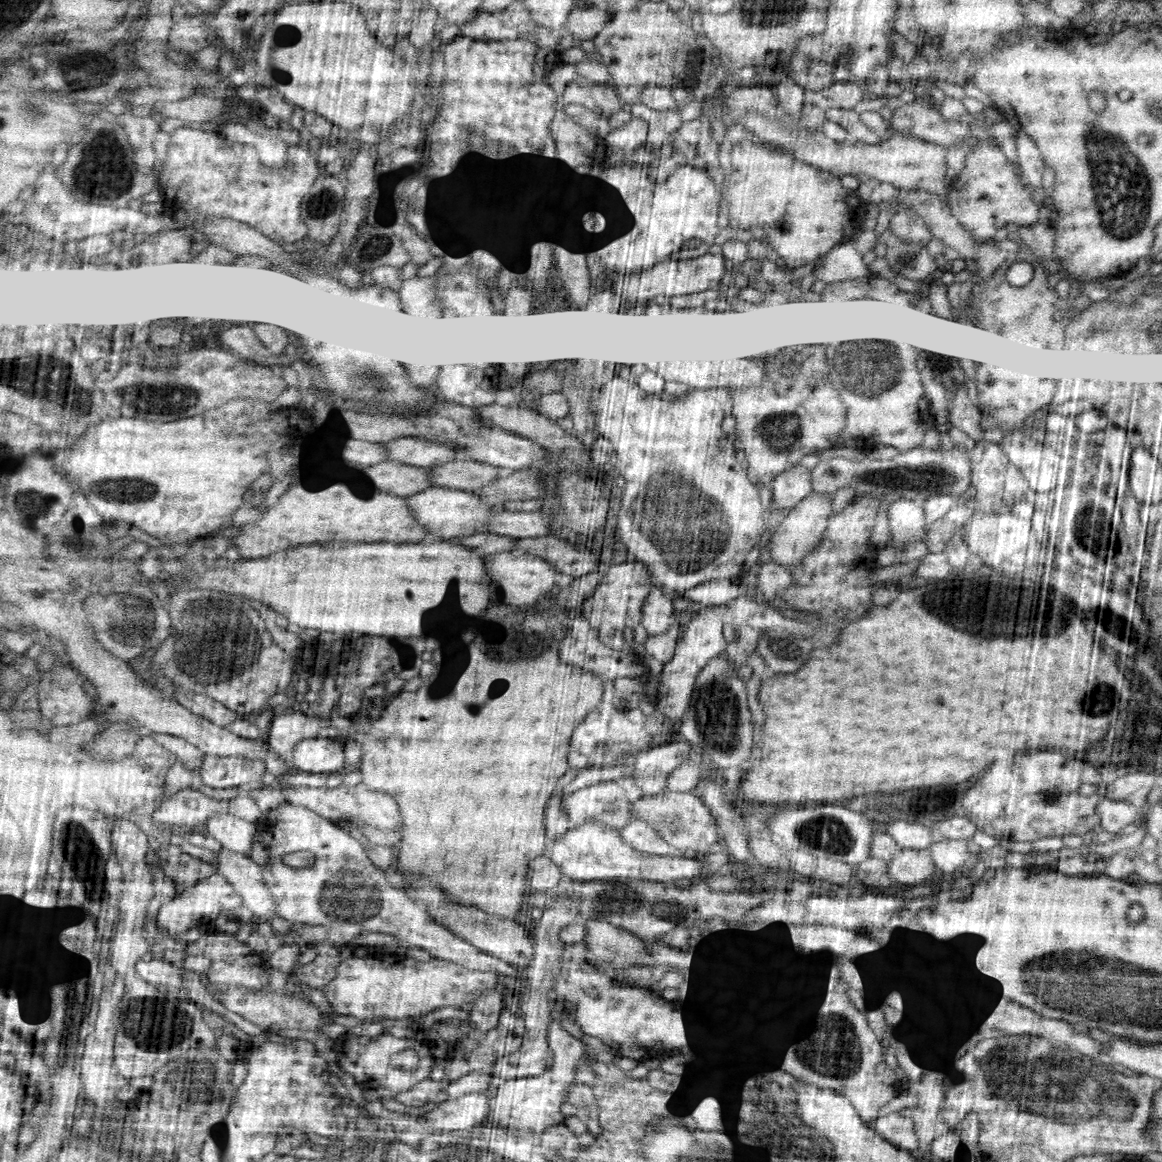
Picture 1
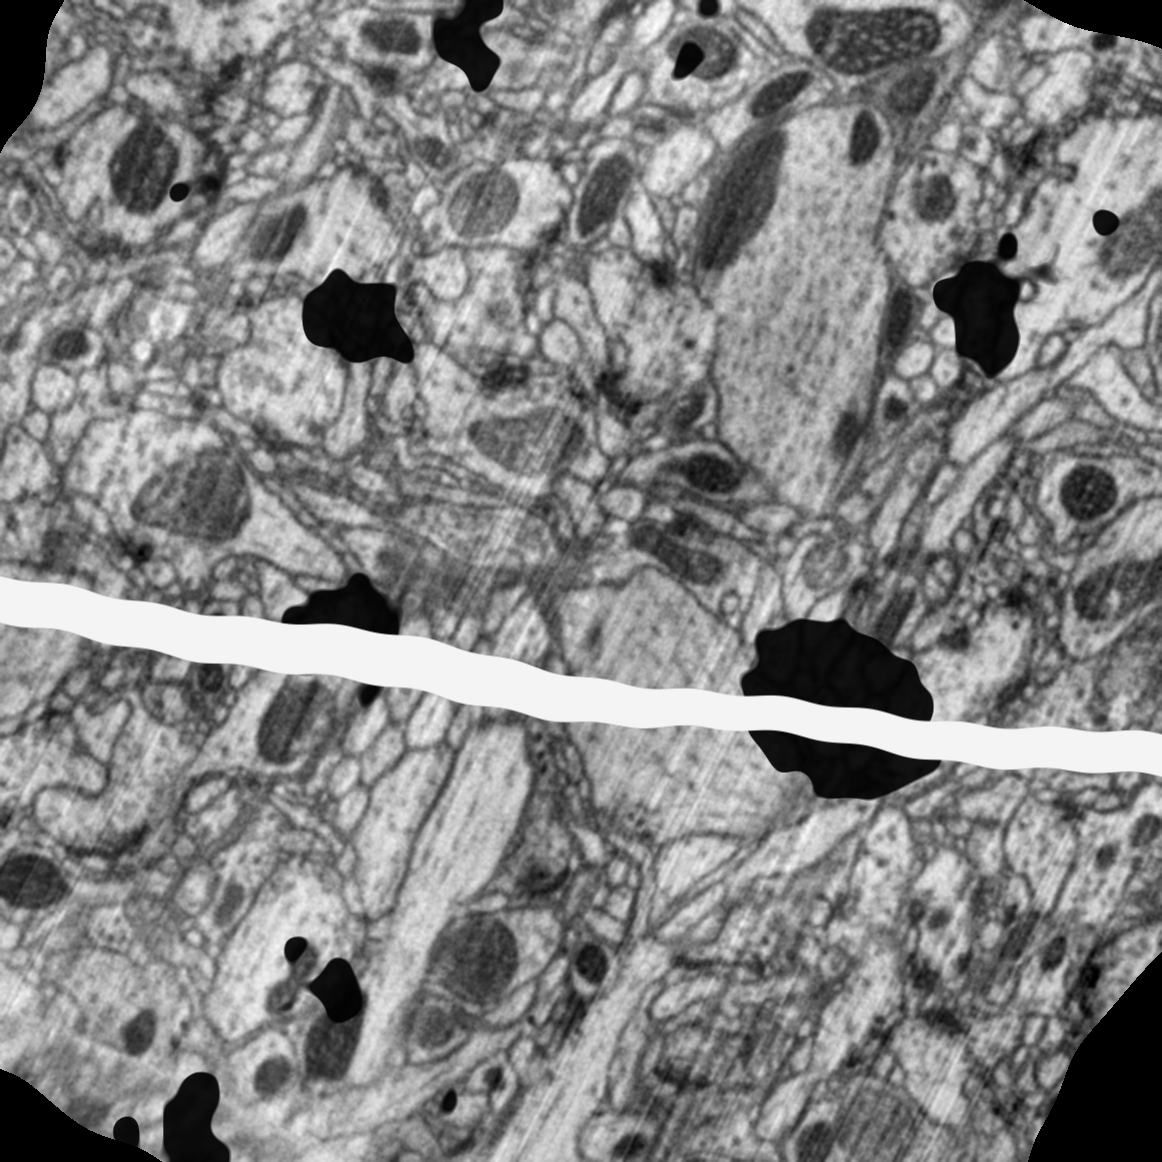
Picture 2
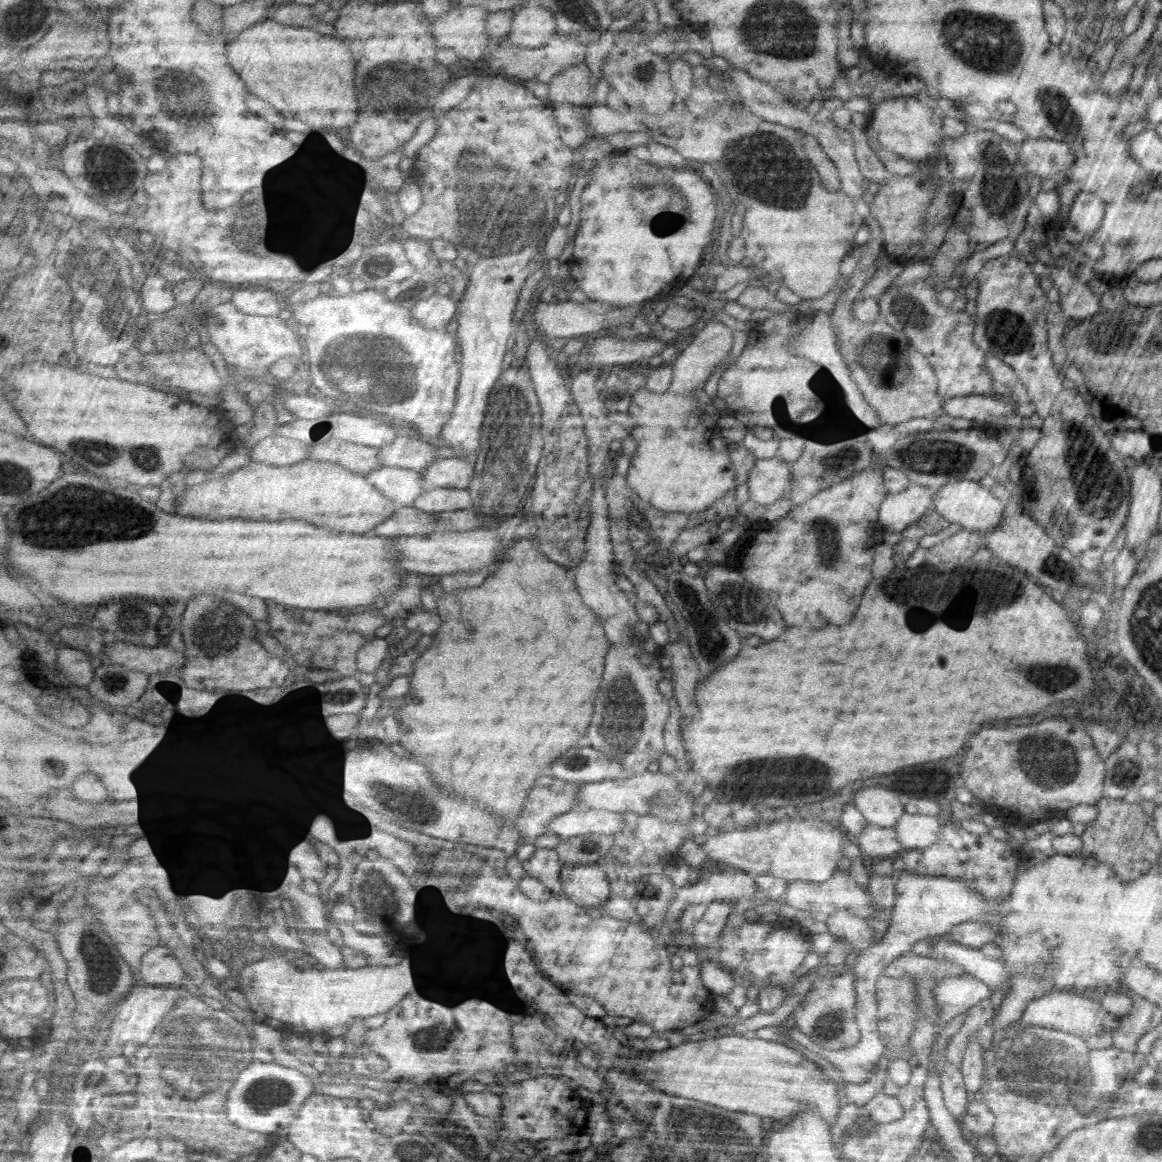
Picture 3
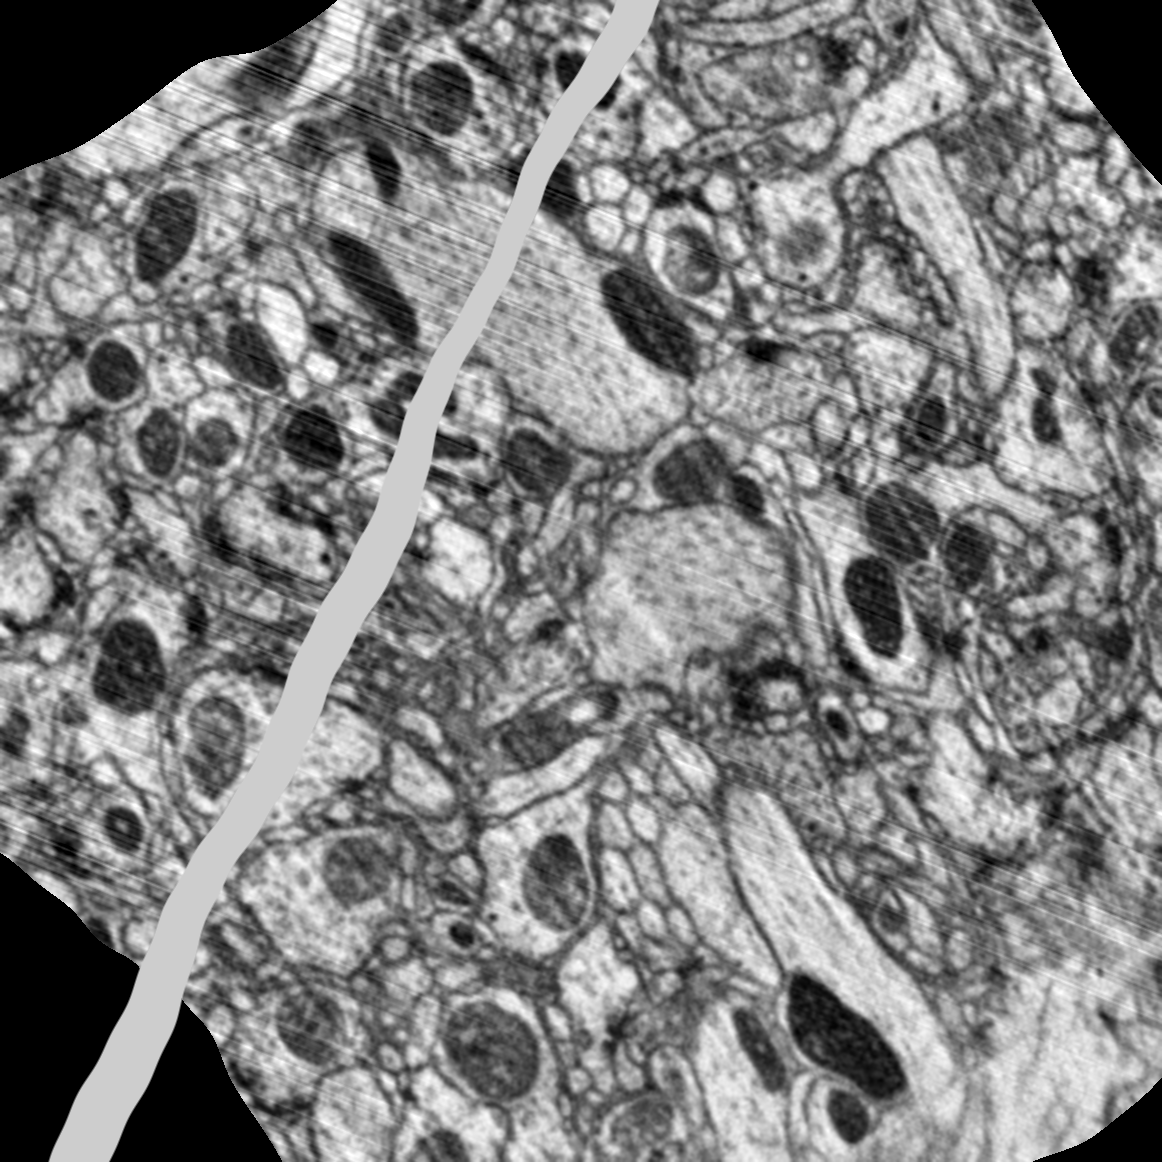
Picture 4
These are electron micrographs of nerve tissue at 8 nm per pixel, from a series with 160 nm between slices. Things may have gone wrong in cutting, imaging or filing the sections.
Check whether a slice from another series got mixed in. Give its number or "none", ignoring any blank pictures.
none

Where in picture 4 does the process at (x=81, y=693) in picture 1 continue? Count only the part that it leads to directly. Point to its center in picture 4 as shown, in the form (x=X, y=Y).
(x=958, y=942)

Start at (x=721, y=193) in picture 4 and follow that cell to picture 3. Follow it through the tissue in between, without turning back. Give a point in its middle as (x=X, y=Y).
(x=858, y=933)

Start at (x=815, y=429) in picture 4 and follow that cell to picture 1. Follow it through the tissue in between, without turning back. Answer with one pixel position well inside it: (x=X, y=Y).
(x=605, y=940)

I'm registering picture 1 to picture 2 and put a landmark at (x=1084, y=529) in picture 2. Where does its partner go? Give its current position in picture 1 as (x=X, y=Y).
(x=794, y=1058)

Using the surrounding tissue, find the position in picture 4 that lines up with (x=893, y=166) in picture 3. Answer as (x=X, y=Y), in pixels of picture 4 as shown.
(x=50, y=563)

